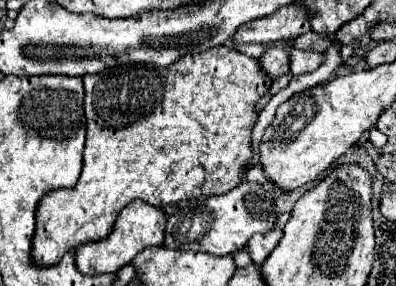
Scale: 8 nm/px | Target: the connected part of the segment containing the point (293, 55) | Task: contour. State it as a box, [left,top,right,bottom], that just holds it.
[288,47,324,75]

